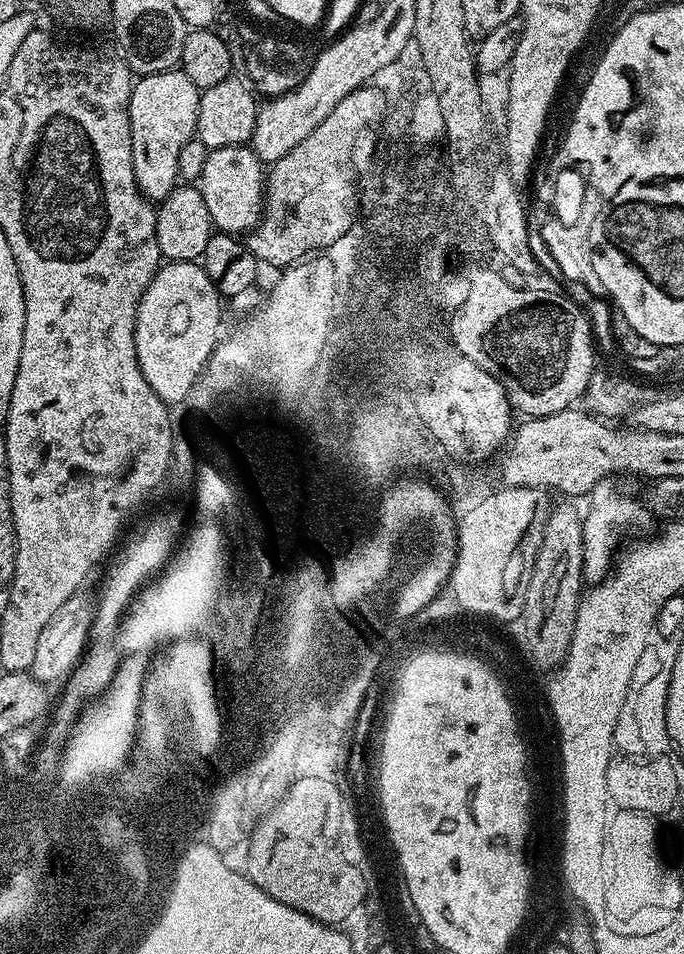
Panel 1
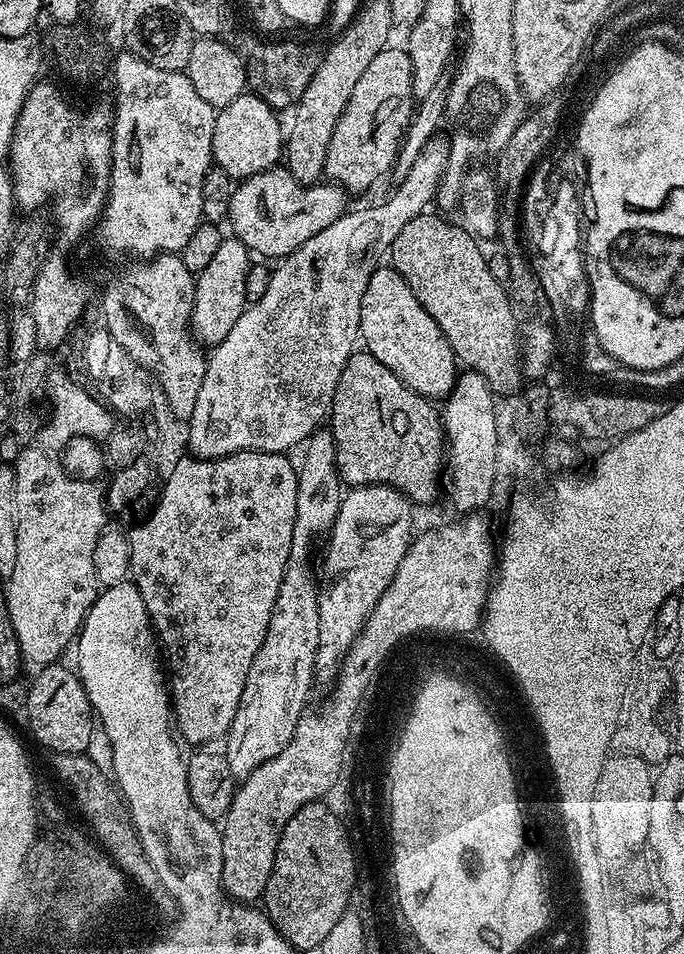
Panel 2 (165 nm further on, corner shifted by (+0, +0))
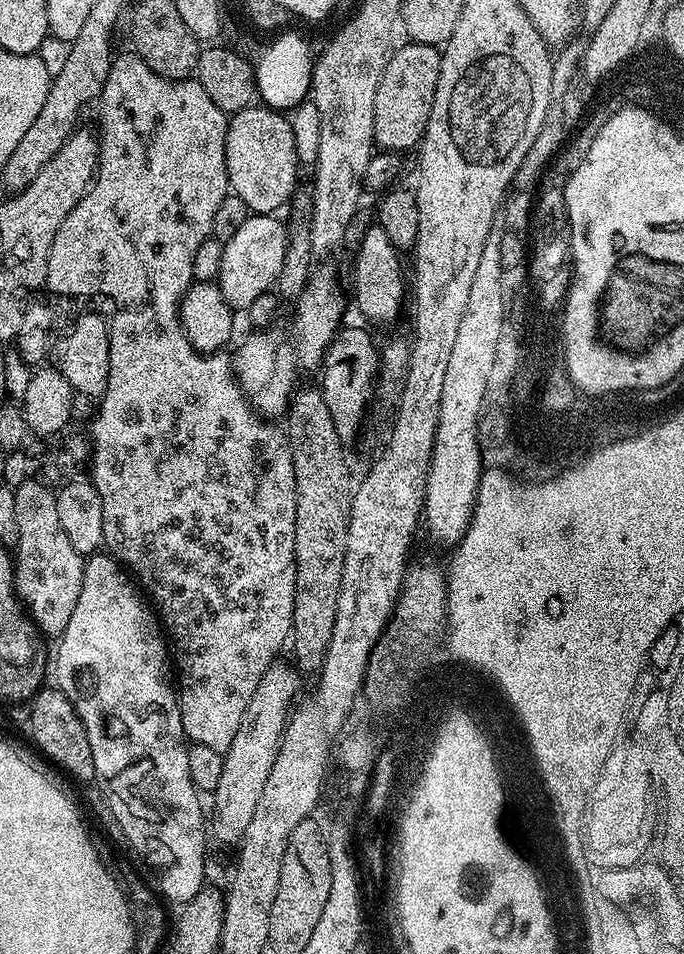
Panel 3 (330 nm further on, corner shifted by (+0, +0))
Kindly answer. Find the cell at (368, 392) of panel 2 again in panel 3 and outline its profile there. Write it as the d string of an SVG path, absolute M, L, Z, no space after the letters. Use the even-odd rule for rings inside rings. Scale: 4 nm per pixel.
M341 327L329 345L327 355L323 359L322 373L324 377L318 381L318 387L324 393L326 406L330 410L330 418L334 418L334 426L338 430L341 440L351 442L360 432L360 423L364 420L364 407L372 396L372 383L375 382L380 367L380 352L372 345L372 336L364 328Z

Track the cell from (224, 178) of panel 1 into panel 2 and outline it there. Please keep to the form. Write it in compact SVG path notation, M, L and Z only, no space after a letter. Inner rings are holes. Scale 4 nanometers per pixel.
M277 166L260 175L252 175L249 179L241 181L231 194L227 221L231 224L235 239L243 242L251 253L264 256L263 259L274 258L280 260L290 253L296 252L314 234L321 233L326 227L332 225L344 215L349 207L347 189L335 182L317 182L305 185L297 182L287 167Z

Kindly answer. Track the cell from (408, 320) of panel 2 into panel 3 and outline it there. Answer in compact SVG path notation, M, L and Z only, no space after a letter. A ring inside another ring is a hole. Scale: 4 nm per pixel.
M369 226L361 244L354 249L356 269L352 272L352 292L356 295L356 308L368 320L376 324L392 324L400 316L406 304L406 272L400 269L401 253L386 238L386 230Z

